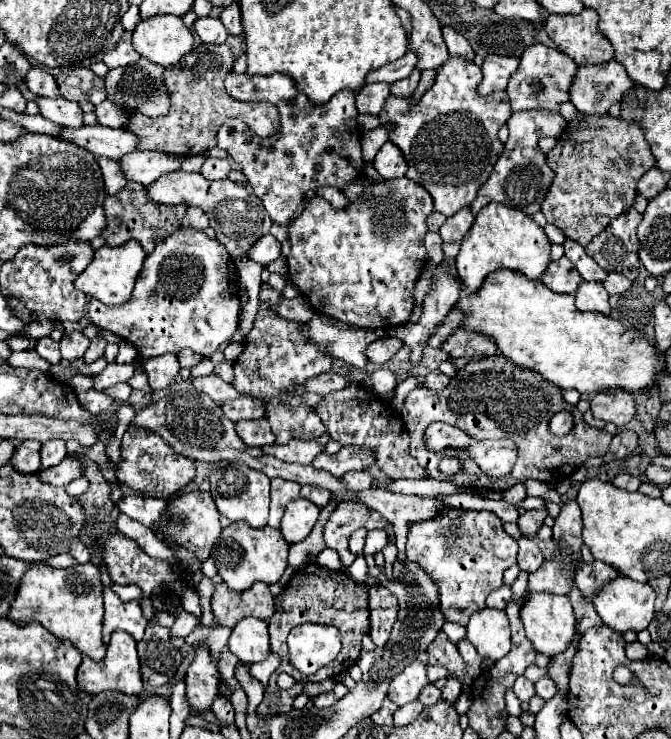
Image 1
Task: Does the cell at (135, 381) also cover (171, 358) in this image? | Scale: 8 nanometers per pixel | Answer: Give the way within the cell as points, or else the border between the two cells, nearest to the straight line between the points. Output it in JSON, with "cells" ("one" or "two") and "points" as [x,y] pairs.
{"cells":"two","points":[[143,368],[145,370],[145,373],[147,373],[148,375],[149,385],[151,386],[151,389],[153,389],[154,392]]}

